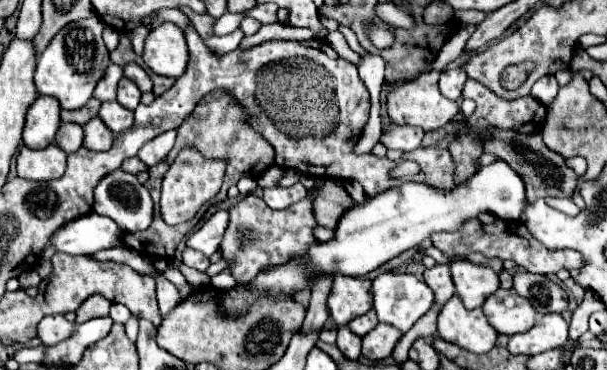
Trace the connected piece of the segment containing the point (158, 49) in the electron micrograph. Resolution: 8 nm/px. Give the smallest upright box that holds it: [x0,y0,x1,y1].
[143,23,189,77]

